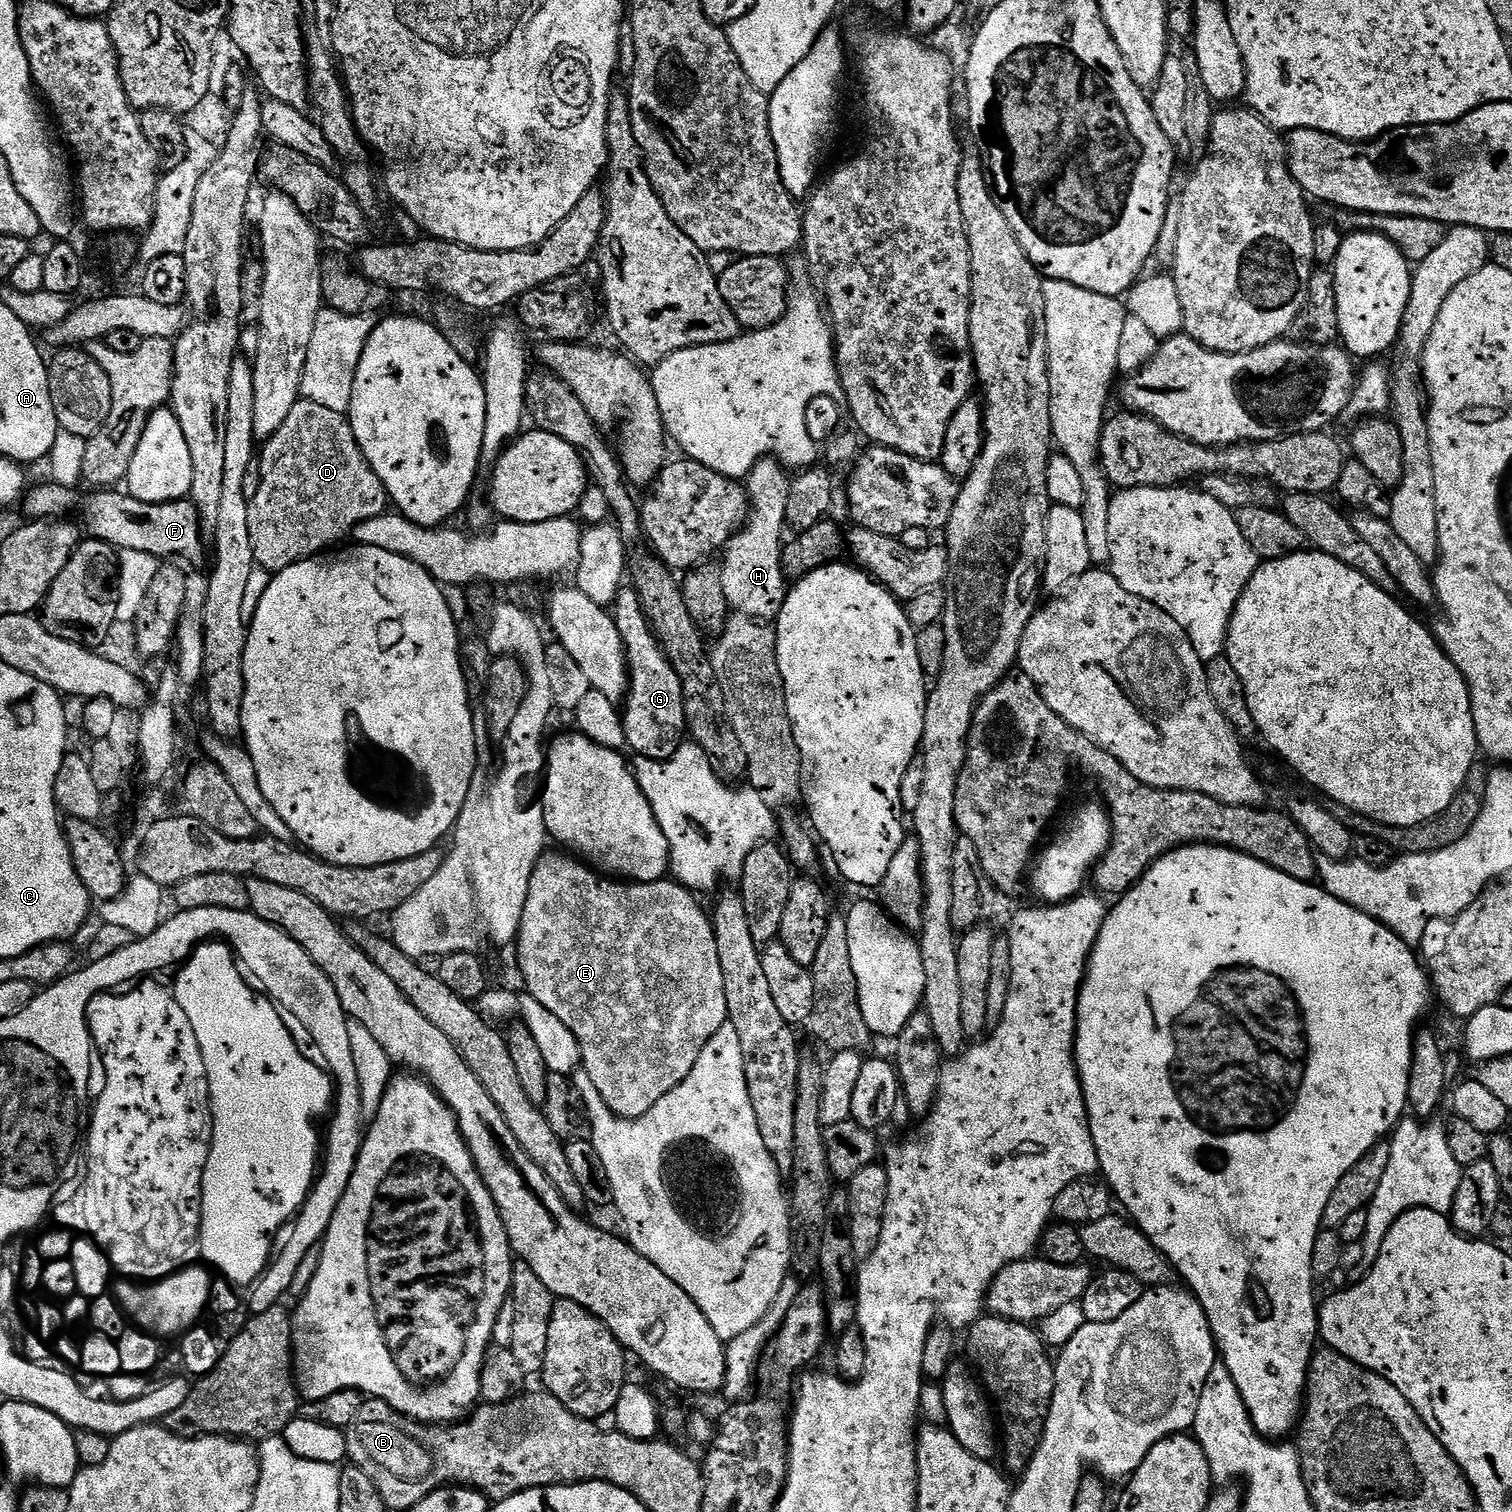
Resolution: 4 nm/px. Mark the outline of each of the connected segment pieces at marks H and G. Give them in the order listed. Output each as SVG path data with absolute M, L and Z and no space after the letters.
M759 460L746 477L750 501L748 523L728 541L728 547L722 552L722 590L726 590L726 602L733 613L749 616L751 620L775 621L788 597L789 585L782 570L784 544L780 535L786 532L786 502L792 482L789 469L779 460Z
M621 587L612 605L612 613L619 633L622 634L629 670L629 690L622 706L627 747L632 748L641 759L669 760L684 743L687 735L681 679L666 659L635 588Z

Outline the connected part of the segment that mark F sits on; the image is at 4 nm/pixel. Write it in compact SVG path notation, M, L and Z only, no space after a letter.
M96 490L91 494L88 528L95 539L106 541L120 552L142 550L142 554L157 558L185 556L188 560L196 560L203 554L205 537L200 530L198 510L191 499L151 504L139 501L124 490Z

